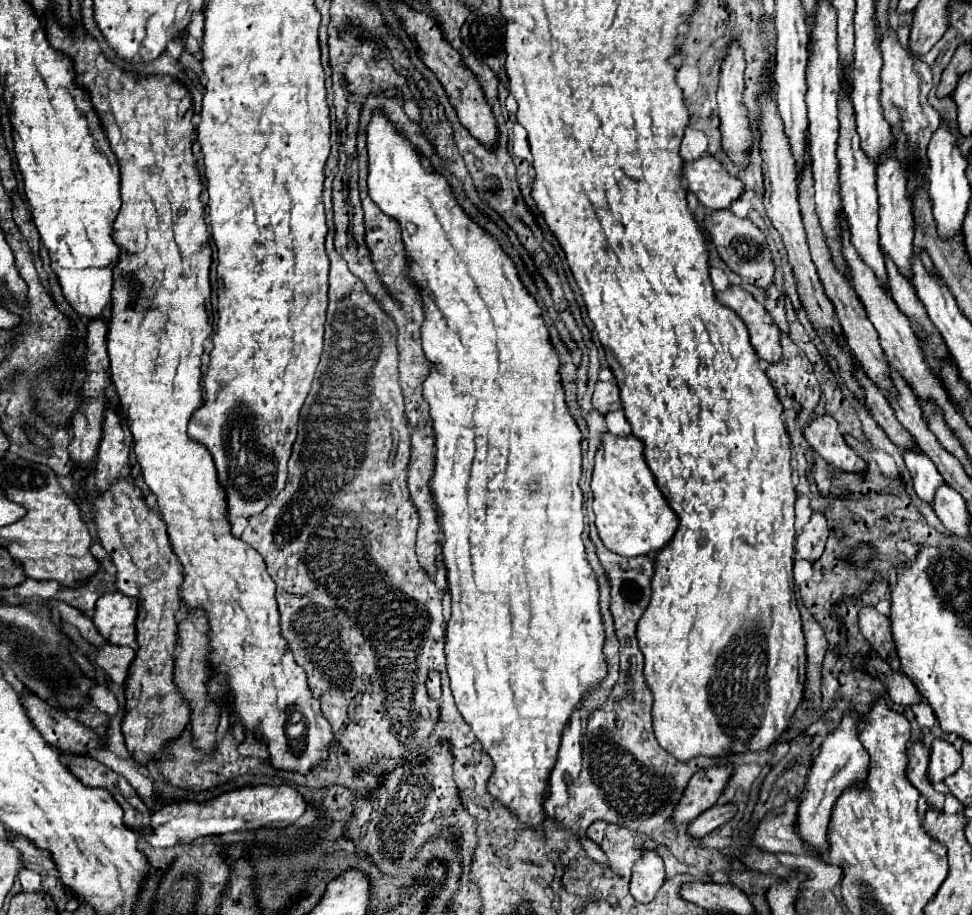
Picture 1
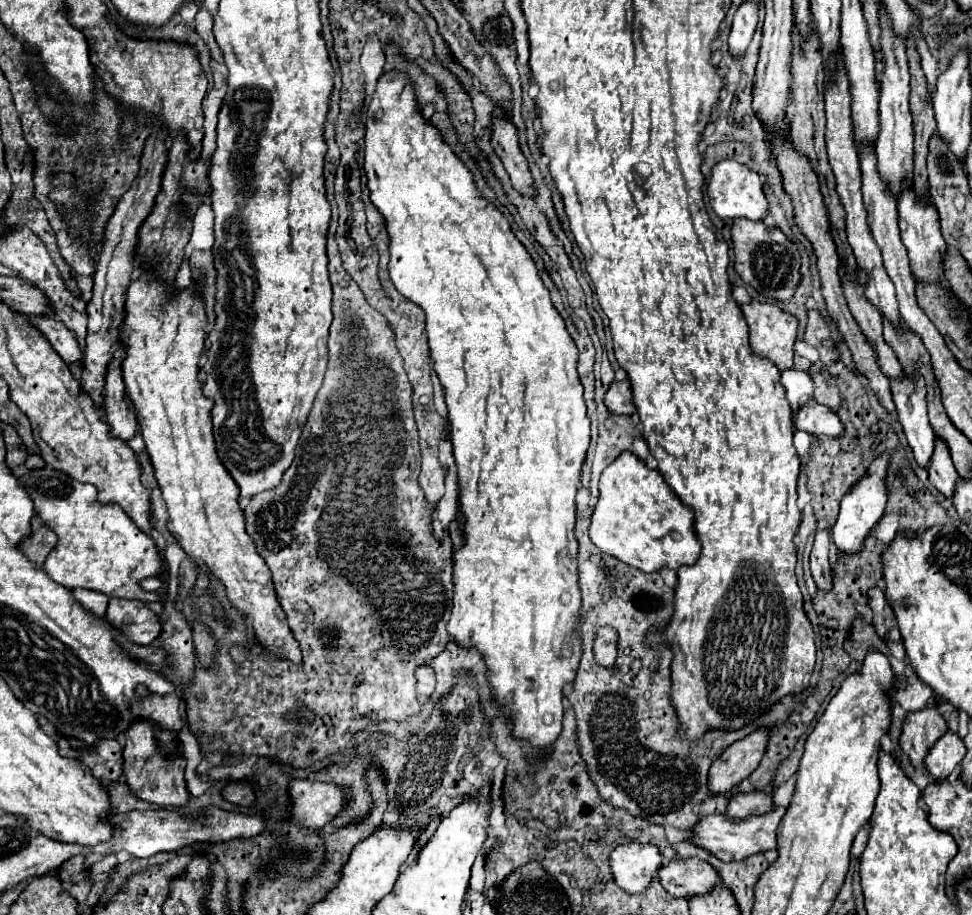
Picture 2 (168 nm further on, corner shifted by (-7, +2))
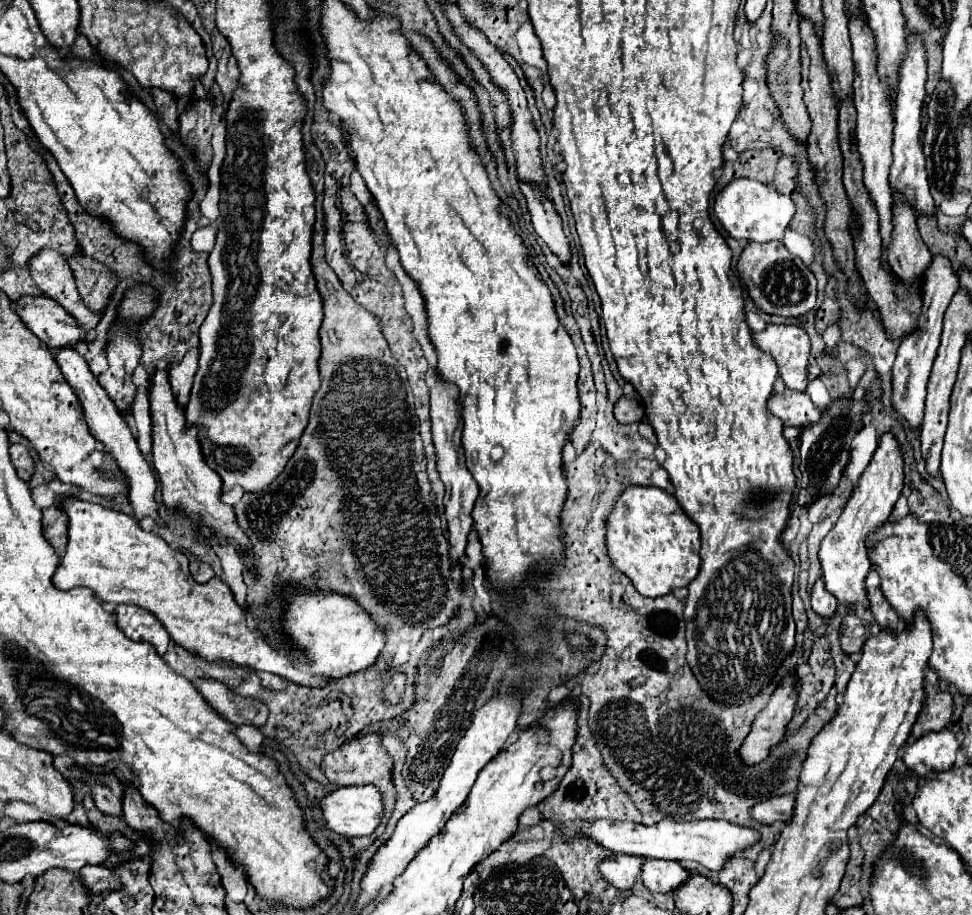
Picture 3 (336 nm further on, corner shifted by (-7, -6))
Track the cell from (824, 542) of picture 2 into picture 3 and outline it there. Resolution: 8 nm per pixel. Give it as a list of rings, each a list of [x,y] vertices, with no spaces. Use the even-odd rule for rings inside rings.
[[[818,579],[816,585],[814,585],[814,591],[812,591],[812,609],[814,609],[824,621],[832,619],[832,617],[836,615],[836,609],[838,609],[836,597],[826,591],[822,579]]]

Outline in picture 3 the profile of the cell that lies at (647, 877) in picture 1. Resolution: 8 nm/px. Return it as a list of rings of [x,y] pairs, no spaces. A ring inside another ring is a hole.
[[[610,855],[598,863],[602,877],[620,891],[628,891],[640,875],[644,859],[636,855]]]

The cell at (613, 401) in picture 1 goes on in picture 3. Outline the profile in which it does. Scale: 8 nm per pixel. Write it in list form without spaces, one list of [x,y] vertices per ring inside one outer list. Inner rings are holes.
[[[620,397],[614,405],[614,417],[620,423],[640,423],[644,419],[644,403],[636,397]]]

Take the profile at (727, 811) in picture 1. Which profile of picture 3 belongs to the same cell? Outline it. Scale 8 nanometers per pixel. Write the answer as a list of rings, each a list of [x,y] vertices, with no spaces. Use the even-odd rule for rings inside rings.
[[[788,793],[788,795],[780,795],[780,797],[772,797],[768,801],[758,803],[756,807],[752,807],[752,817],[760,823],[788,823],[792,819],[792,811],[794,811],[794,803],[796,803],[796,795]]]

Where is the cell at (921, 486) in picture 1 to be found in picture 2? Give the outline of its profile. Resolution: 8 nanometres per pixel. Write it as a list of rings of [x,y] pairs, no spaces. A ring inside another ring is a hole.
[[[904,375],[898,381],[892,381],[892,399],[896,403],[898,419],[904,427],[904,435],[914,453],[914,459],[920,467],[928,469],[932,447],[936,443],[936,435],[928,421],[926,413],[926,395],[924,395],[924,379],[916,379],[916,383]]]

